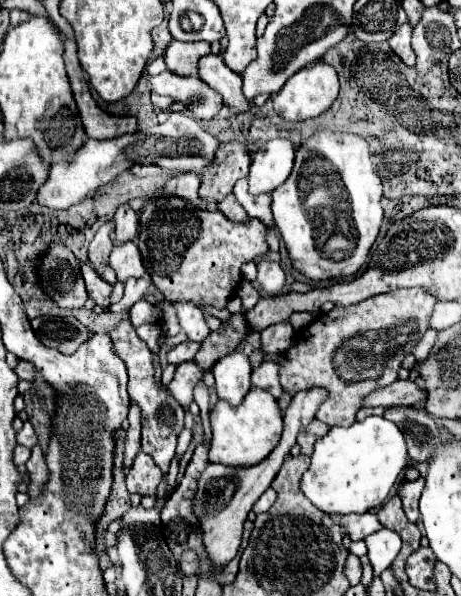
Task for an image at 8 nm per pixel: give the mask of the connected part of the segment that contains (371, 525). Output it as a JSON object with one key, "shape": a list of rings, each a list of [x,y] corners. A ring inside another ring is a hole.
{"shape":[[[367,511],[363,515],[343,515],[339,519],[339,525],[345,529],[345,533],[351,537],[351,541],[361,541],[365,539],[367,535],[375,533],[381,529],[381,523],[377,519],[375,513]]]}

